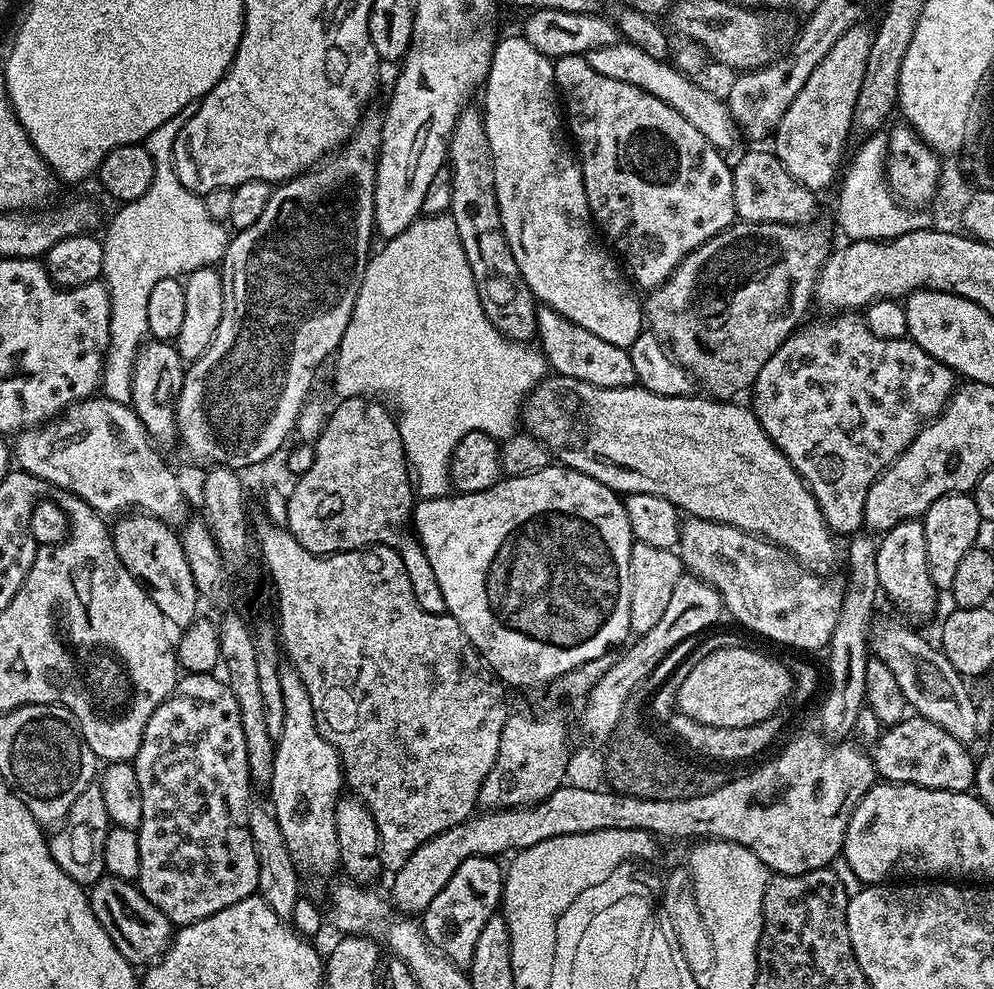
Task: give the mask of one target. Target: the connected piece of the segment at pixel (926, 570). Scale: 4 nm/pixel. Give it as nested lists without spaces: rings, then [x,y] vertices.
[[[923,519],[902,522],[879,537],[877,574],[883,595],[888,595],[902,611],[924,620],[935,610],[938,590],[930,578],[930,566],[926,562],[926,534]]]

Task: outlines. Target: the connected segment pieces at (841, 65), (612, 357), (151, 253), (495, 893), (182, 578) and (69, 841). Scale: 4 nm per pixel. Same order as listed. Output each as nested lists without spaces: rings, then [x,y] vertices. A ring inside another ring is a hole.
[[[868,26],[862,30],[848,28],[846,34],[842,34],[834,46],[830,46],[830,54],[826,54],[826,58],[814,66],[814,74],[806,78],[806,86],[798,90],[798,98],[790,102],[776,127],[775,154],[782,166],[786,166],[786,170],[790,170],[792,177],[804,188],[828,188],[841,171],[845,159],[844,143],[848,140],[848,131],[854,128],[852,119],[858,102],[858,90],[862,90],[862,78],[866,78],[866,58],[870,58],[872,33],[873,29]]]
[[[545,306],[536,309],[536,331],[544,359],[555,375],[569,376],[599,388],[633,387],[634,377],[628,349],[614,346],[614,342],[606,342],[606,338],[598,338],[598,334],[590,334],[586,326],[578,326],[553,308]]]
[[[196,104],[182,106],[178,114],[162,122],[162,126],[158,126],[148,135],[146,147],[150,158],[154,158],[154,182],[150,182],[150,188],[146,190],[146,194],[142,194],[142,198],[121,203],[117,207],[120,209],[113,214],[112,221],[108,224],[108,233],[103,233],[102,236],[102,282],[108,287],[108,297],[112,303],[112,337],[108,340],[108,354],[104,357],[102,392],[114,402],[128,404],[132,398],[134,362],[141,344],[145,343],[148,336],[146,306],[150,302],[150,290],[154,290],[154,285],[162,282],[162,278],[183,278],[199,268],[219,265],[228,249],[229,229],[220,220],[210,218],[210,214],[206,214],[203,199],[186,186],[182,186],[174,166],[174,142],[182,126],[196,113],[196,109]]]
[[[490,856],[466,858],[446,886],[434,894],[434,902],[422,913],[424,933],[428,941],[446,958],[456,964],[467,966],[472,963],[474,945],[478,943],[478,934],[482,926],[497,911],[504,890],[504,872],[496,865],[497,861]]]
[[[128,514],[111,525],[112,549],[121,568],[126,569],[134,579],[139,580],[146,594],[162,610],[169,625],[183,630],[197,619],[196,607],[202,600],[202,593],[196,589],[190,562],[186,562],[184,541],[175,532],[171,523],[147,514]]]
[[[93,782],[70,806],[68,816],[55,829],[56,833],[48,836],[48,849],[58,862],[61,870],[68,875],[74,883],[81,886],[91,886],[106,875],[104,871],[104,847],[106,846],[106,834],[110,827],[110,821],[106,814],[106,801],[102,798],[102,790],[99,783]]]

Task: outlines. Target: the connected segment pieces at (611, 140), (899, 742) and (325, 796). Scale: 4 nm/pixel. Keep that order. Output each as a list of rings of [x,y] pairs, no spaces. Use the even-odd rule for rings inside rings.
[[[561,56],[555,61],[555,66],[556,87],[559,95],[562,97],[562,108],[566,113],[567,131],[570,133],[571,139],[574,141],[575,151],[578,153],[582,178],[586,186],[586,198],[592,211],[592,219],[597,229],[602,233],[603,239],[611,245],[615,255],[626,265],[627,275],[634,281],[635,287],[640,290],[656,288],[670,278],[672,271],[695,248],[702,246],[720,232],[726,231],[731,224],[737,223],[738,217],[736,207],[734,206],[732,168],[730,164],[727,164],[723,160],[725,157],[722,155],[722,152],[715,148],[702,133],[699,133],[678,110],[672,109],[665,101],[660,101],[656,98],[654,94],[650,94],[638,86],[628,85],[626,82],[614,81],[613,78],[603,77],[602,74],[598,74],[597,71],[592,70],[587,65],[584,56]]]
[[[912,714],[881,731],[880,739],[874,745],[874,763],[877,773],[893,784],[966,792],[975,785],[977,766],[977,761],[974,756],[972,760],[968,751],[969,745],[952,737],[942,726]]]
[[[281,667],[280,681],[286,705],[286,722],[282,722],[282,734],[275,741],[270,808],[296,864],[304,870],[309,868],[312,872],[324,872],[327,868],[335,869],[340,858],[336,802],[342,795],[342,757],[335,743],[320,733],[316,707],[296,669]]]

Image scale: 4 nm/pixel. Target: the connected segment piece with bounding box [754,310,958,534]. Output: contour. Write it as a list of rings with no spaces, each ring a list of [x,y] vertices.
[[[849,310],[832,314],[827,318],[829,320],[816,320],[813,324],[805,323],[791,336],[787,336],[782,342],[782,346],[778,346],[778,350],[768,360],[768,364],[762,366],[754,385],[754,393],[756,392],[754,411],[760,419],[762,430],[766,430],[766,434],[772,439],[776,449],[788,459],[790,466],[794,466],[797,474],[804,479],[804,485],[812,491],[812,497],[818,502],[818,510],[822,512],[825,524],[832,529],[833,533],[853,534],[859,533],[864,523],[866,494],[872,483],[904,453],[906,446],[910,446],[910,442],[914,442],[914,438],[919,434],[921,428],[929,420],[935,420],[944,411],[944,407],[948,405],[948,400],[958,387],[958,377],[952,369],[935,360],[928,352],[927,347],[915,339],[883,340],[878,338],[868,329],[863,315],[857,314],[855,311]]]

